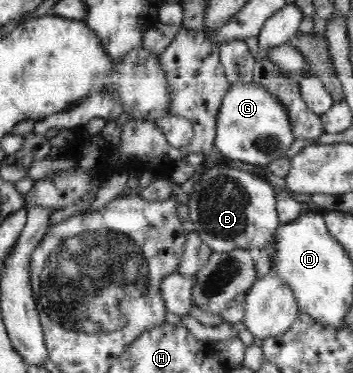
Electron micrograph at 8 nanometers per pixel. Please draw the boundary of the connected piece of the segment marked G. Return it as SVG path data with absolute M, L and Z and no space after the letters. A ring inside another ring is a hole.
M233 83L223 96L216 123L214 146L232 160L267 166L277 158L285 158L295 137L291 133L290 113L265 88L252 83Z

